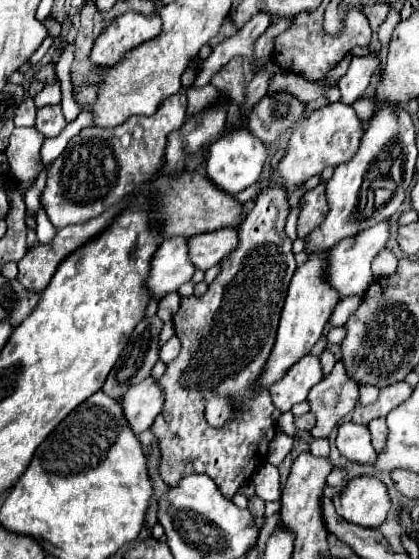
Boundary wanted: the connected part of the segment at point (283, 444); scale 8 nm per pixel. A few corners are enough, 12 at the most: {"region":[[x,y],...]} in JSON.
{"region":[[277,433],[267,461],[279,465],[293,449],[293,437]]}

